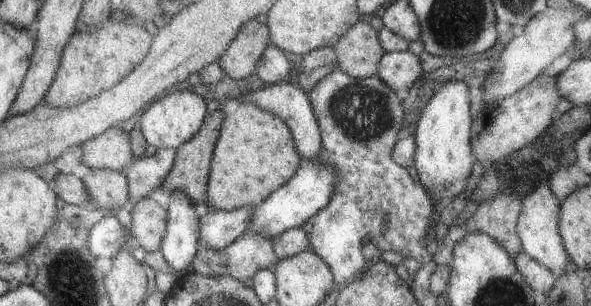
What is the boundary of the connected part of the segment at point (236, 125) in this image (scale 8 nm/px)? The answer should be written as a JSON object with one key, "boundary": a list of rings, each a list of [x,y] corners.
{"boundary":[[[250,101],[229,109],[222,121],[219,138],[211,160],[204,200],[211,209],[231,211],[259,205],[286,184],[301,163],[288,125]]]}

